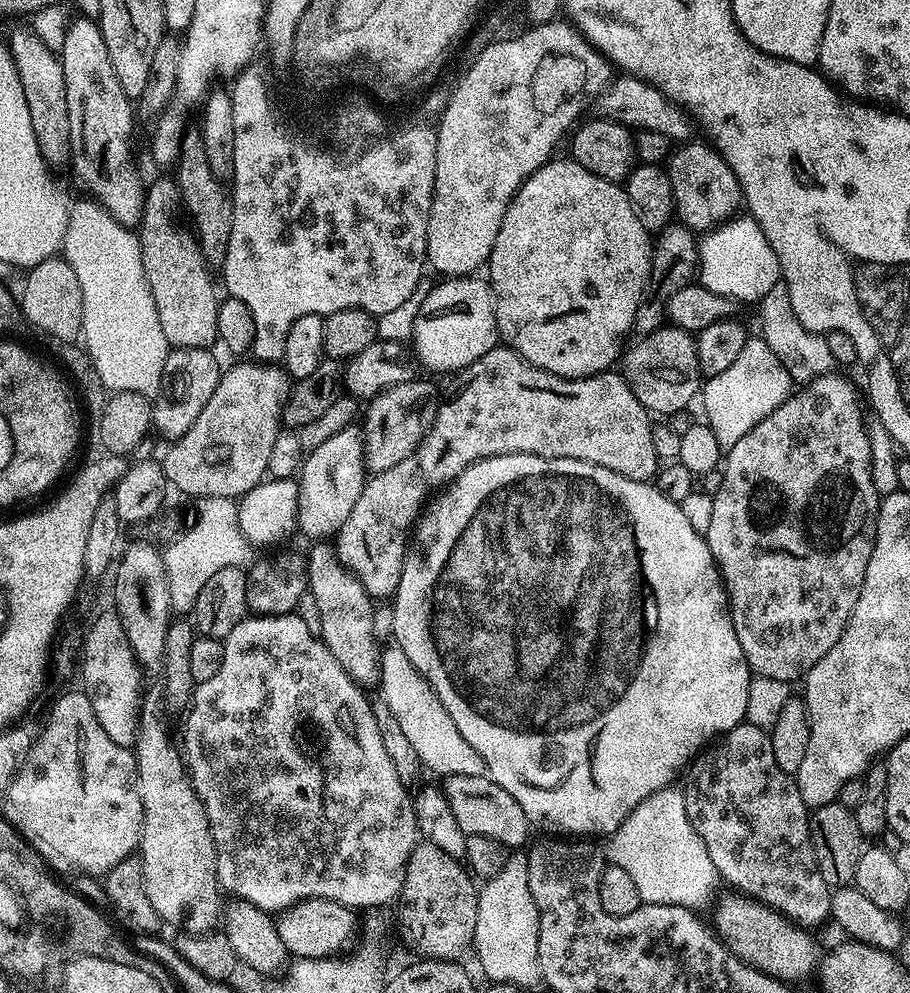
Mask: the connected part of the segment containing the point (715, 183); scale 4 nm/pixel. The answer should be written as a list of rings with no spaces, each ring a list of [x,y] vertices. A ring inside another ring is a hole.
[[[684,142],[666,161],[666,171],[672,187],[674,216],[693,233],[703,234],[737,215],[742,204],[740,183],[730,166],[713,147],[697,142]]]

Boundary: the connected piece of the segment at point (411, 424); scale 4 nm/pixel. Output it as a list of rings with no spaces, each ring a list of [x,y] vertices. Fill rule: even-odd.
[[[417,378],[390,386],[386,391],[380,392],[367,401],[368,413],[365,416],[363,413],[362,429],[364,467],[369,473],[390,470],[390,466],[396,466],[416,447],[434,415],[433,409],[431,407],[428,409],[431,400],[431,386],[423,378]]]

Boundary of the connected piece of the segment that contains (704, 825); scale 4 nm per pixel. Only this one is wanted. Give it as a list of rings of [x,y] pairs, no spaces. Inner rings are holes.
[[[747,722],[734,726],[715,742],[707,745],[707,747],[689,763],[683,780],[682,791],[684,794],[686,814],[690,818],[694,830],[698,834],[698,838],[702,838],[702,842],[706,846],[706,854],[710,854],[710,862],[714,862],[717,877],[719,877],[723,883],[725,880],[725,882],[732,887],[729,889],[735,890],[737,893],[743,894],[753,900],[757,900],[760,904],[766,905],[767,908],[774,909],[775,912],[779,912],[780,915],[786,917],[788,920],[792,921],[793,924],[805,930],[816,930],[816,927],[818,927],[824,919],[827,921],[829,917],[831,917],[832,892],[828,884],[822,882],[822,874],[818,870],[818,862],[814,858],[812,832],[808,829],[810,810],[802,802],[802,794],[798,790],[795,779],[793,779],[789,772],[782,770],[782,766],[778,766],[777,760],[774,759],[772,738],[765,729]]]

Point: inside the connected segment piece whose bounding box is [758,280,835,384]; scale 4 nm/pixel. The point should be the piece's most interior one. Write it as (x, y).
(805, 354)

